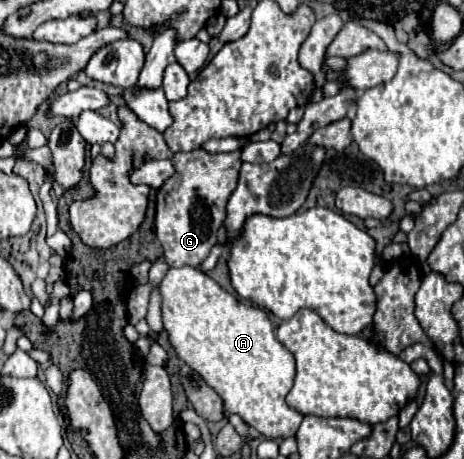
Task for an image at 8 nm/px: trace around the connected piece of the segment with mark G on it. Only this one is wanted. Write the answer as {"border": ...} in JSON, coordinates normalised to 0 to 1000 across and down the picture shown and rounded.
{"border":[[[440,325],[409,333],[379,333],[379,377],[353,394],[336,425],[336,512],[353,538],[362,577],[379,569],[379,582],[427,582],[466,534],[466,508],[487,473],[487,438],[509,412],[517,373],[517,333],[466,333],[453,338]]]}

